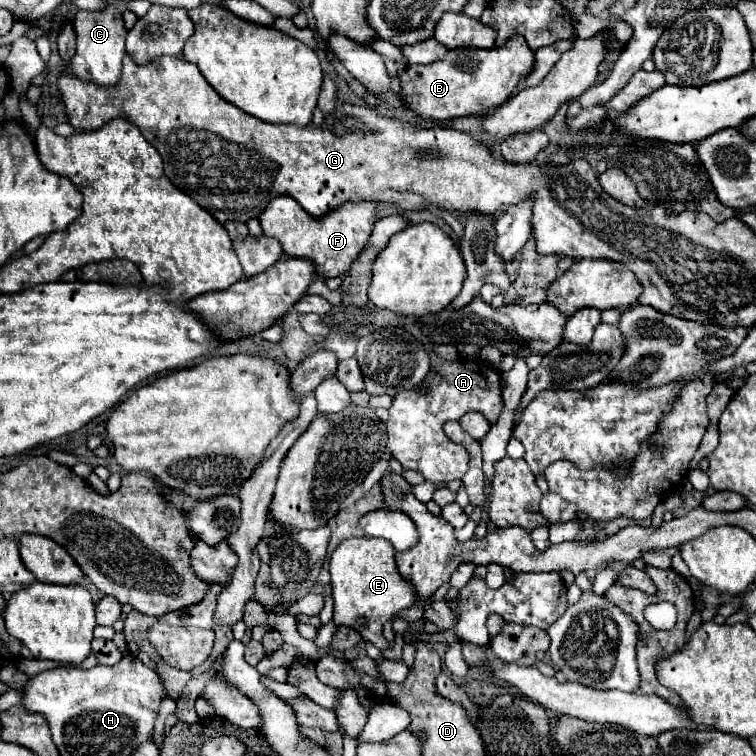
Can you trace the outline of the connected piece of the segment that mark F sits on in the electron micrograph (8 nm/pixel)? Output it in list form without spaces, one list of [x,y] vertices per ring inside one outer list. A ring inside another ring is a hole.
[[[279,196],[273,198],[267,210],[259,216],[259,224],[265,236],[279,240],[287,256],[311,260],[319,276],[335,278],[345,274],[351,262],[365,248],[373,230],[371,218],[375,210],[377,210],[375,202],[351,202],[351,204],[343,204],[341,210],[333,210],[325,218],[309,218],[309,214],[293,198]]]

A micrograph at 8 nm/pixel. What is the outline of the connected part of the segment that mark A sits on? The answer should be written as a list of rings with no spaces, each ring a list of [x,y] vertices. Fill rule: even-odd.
[[[432,344],[425,345],[425,350],[431,356],[431,372],[423,380],[429,392],[421,394],[421,386],[415,386],[413,390],[403,390],[393,398],[387,420],[387,446],[405,470],[415,470],[433,484],[445,484],[463,478],[467,472],[469,454],[463,446],[445,436],[443,424],[449,420],[459,420],[467,412],[481,412],[495,424],[503,410],[501,374],[483,360],[477,362],[459,358],[457,362],[445,362],[433,352]]]

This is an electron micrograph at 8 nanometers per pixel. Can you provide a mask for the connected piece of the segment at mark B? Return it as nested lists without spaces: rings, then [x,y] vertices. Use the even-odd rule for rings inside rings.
[[[511,36],[499,48],[455,48],[443,60],[425,66],[405,66],[399,72],[401,100],[425,120],[453,120],[461,116],[483,116],[509,100],[517,82],[531,72],[535,64],[533,50],[525,38]]]

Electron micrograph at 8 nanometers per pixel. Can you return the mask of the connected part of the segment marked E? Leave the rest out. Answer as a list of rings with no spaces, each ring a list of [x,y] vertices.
[[[349,538],[343,540],[329,560],[331,588],[333,588],[333,624],[349,626],[361,634],[363,640],[387,650],[389,644],[383,636],[383,624],[397,612],[415,604],[415,590],[399,578],[395,566],[395,550],[391,542],[381,538]]]

